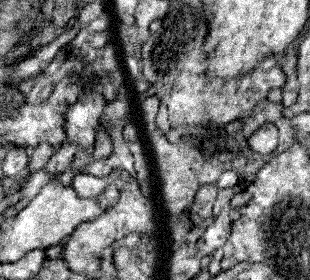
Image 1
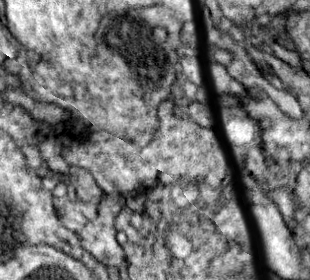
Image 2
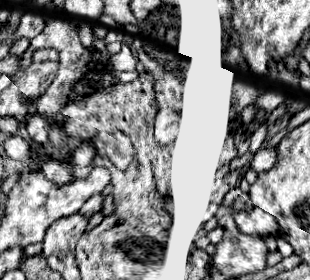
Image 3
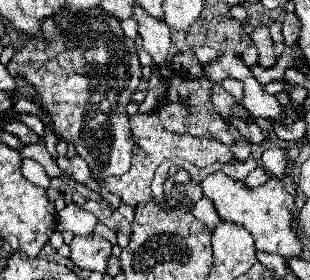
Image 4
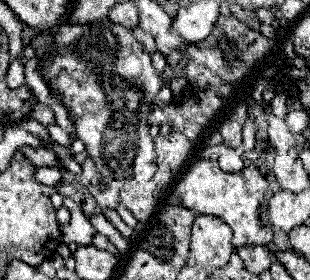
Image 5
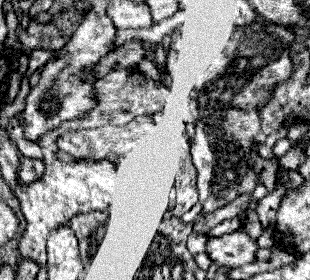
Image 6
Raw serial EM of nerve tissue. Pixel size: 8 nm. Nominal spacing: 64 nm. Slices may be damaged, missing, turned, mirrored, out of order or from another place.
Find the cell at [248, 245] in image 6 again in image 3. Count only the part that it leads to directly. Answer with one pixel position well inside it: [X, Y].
[241, 255]

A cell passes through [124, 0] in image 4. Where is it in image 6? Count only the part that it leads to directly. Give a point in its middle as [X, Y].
[239, 13]

